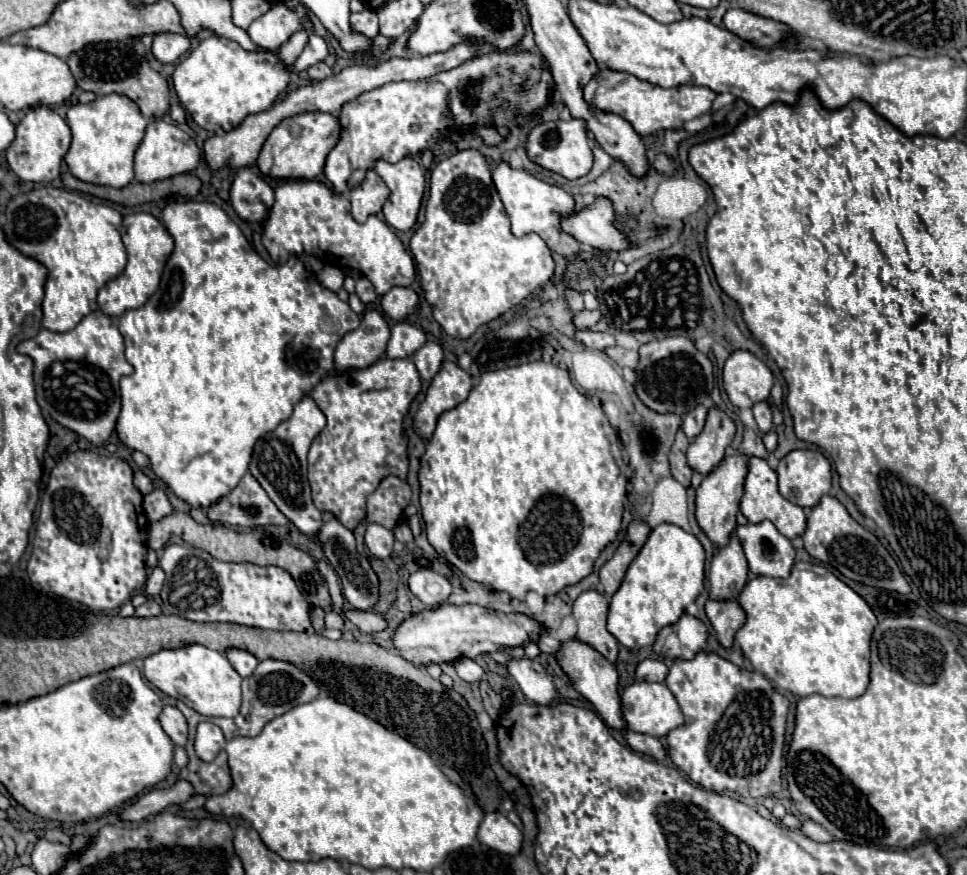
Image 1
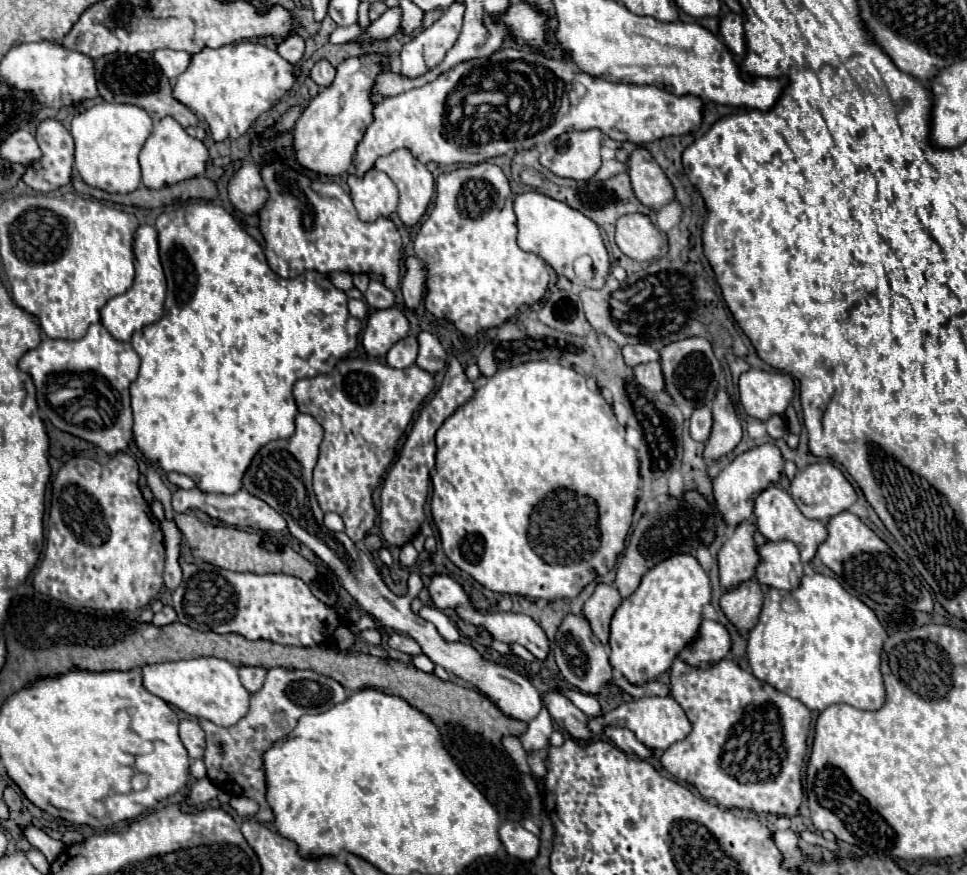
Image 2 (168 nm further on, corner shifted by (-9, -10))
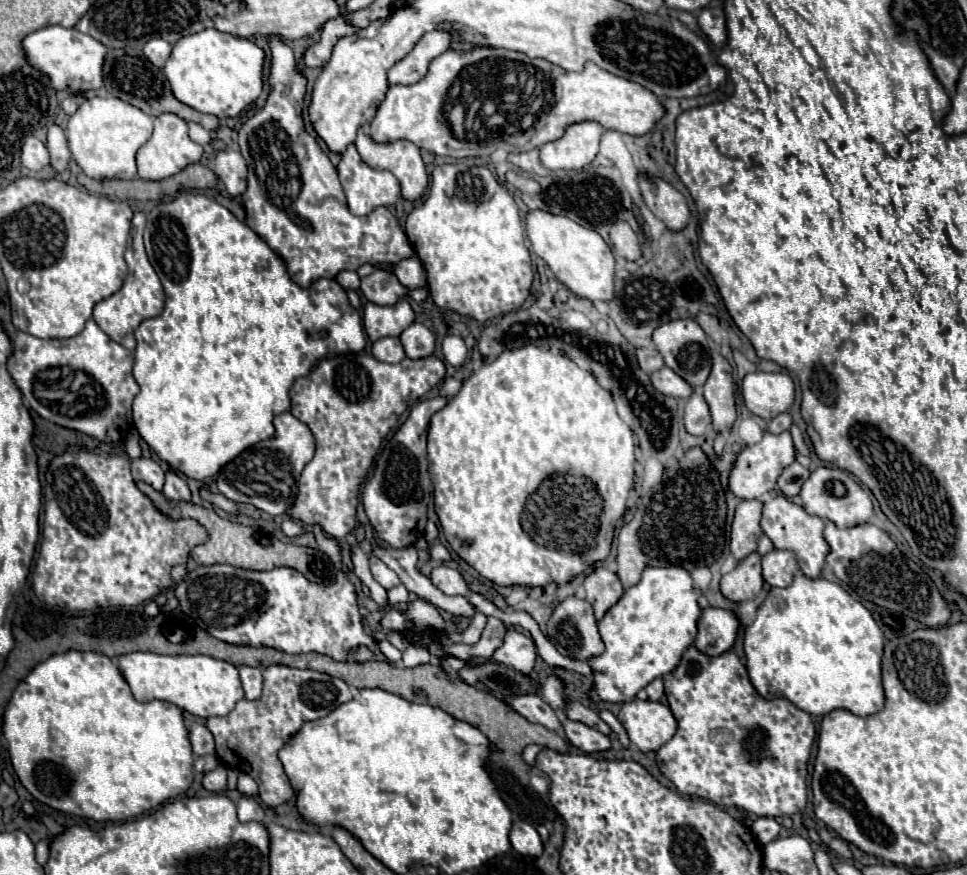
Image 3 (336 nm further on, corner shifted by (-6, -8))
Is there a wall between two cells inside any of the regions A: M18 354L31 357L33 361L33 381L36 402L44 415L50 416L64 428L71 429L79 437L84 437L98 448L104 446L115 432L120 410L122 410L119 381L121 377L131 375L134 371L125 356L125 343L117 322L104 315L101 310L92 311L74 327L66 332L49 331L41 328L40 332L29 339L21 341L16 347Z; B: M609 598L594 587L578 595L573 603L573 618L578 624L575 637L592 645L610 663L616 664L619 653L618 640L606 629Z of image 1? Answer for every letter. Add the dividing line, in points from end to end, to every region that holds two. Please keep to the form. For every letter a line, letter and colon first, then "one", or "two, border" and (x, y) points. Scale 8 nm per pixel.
A: one
B: one

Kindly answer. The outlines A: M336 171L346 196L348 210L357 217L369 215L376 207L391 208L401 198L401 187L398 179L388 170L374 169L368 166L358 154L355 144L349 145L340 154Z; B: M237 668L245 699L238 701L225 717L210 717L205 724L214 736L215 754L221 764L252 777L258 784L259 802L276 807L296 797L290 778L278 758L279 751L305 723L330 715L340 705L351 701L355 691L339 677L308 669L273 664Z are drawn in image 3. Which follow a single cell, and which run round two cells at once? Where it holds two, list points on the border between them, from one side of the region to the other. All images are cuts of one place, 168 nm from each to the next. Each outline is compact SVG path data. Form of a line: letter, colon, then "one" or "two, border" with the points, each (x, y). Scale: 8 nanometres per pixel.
A: one
B: two, border (263, 667), (261, 694), (253, 700), (245, 698)

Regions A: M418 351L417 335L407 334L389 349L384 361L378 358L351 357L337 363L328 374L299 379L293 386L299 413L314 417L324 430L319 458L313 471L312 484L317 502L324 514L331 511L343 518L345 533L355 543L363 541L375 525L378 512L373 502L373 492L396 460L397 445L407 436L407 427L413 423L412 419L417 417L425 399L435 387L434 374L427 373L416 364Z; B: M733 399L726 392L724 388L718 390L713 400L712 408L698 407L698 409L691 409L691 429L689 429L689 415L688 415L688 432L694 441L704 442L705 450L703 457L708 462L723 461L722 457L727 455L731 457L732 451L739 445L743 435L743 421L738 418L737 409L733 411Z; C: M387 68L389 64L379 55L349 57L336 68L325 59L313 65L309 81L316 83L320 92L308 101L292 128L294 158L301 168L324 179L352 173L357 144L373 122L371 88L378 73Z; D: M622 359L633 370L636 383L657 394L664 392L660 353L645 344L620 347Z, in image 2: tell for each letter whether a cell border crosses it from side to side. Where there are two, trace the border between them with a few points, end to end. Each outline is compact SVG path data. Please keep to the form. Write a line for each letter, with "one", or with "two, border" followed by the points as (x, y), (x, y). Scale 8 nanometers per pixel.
A: two, border (383, 362), (399, 369), (413, 363), (415, 364)
B: two, border (712, 408), (711, 428), (706, 442)
C: two, border (336, 68), (332, 83), (320, 90)
D: two, border (659, 362), (639, 362), (631, 367)

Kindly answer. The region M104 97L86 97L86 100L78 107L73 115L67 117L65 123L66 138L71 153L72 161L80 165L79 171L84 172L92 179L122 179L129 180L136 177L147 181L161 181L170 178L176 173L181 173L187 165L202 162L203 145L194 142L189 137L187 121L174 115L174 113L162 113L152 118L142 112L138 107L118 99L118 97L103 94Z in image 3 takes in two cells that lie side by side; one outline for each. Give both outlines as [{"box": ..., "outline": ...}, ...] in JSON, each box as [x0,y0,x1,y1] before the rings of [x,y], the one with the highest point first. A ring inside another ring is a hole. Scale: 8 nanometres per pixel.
[{"box":[65,94,153,179],"outline":[[[103,94],[104,97],[86,97],[65,123],[66,138],[72,161],[80,165],[79,171],[92,179],[122,179],[137,177],[136,153],[153,132],[153,118],[138,107]]]},{"box":[136,113,205,181],"outline":[[[162,113],[153,118],[151,137],[136,153],[137,177],[147,181],[166,180],[181,173],[187,165],[202,162],[202,151],[205,151],[203,145],[189,137],[187,121],[174,113]]]}]

